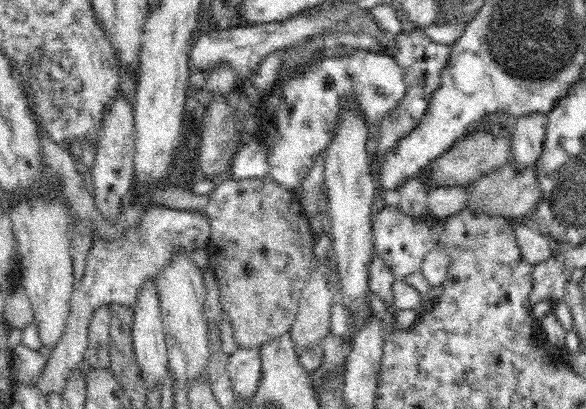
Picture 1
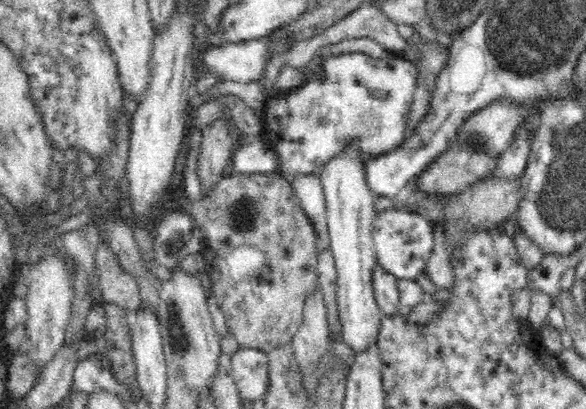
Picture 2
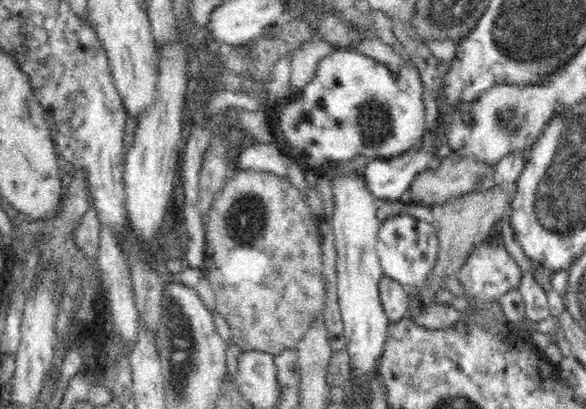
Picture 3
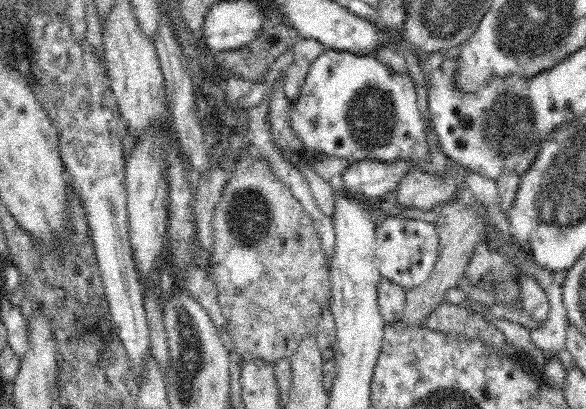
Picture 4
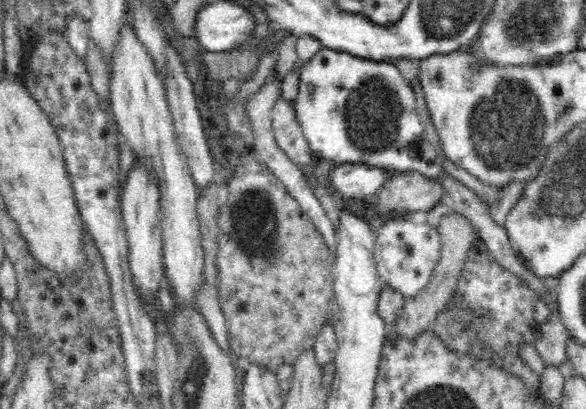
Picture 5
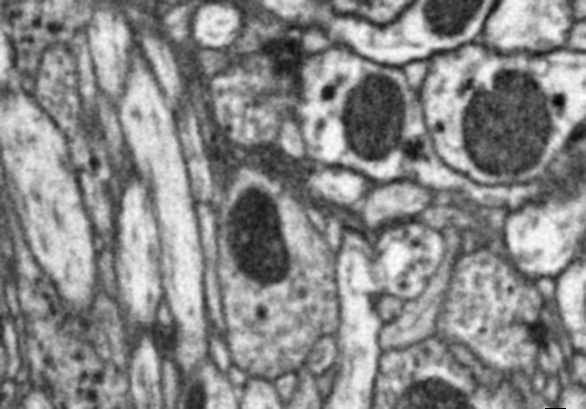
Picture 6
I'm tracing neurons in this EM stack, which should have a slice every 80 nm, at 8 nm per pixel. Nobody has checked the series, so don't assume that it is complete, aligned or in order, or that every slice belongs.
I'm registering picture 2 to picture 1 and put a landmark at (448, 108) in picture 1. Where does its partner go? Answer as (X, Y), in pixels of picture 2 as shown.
(446, 110)

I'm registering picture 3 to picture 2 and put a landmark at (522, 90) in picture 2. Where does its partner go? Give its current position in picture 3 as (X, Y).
(526, 84)

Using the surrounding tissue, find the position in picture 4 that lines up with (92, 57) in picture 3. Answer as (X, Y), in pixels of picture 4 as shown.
(93, 59)

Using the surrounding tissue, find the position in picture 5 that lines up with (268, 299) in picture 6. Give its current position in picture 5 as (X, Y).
(271, 294)

